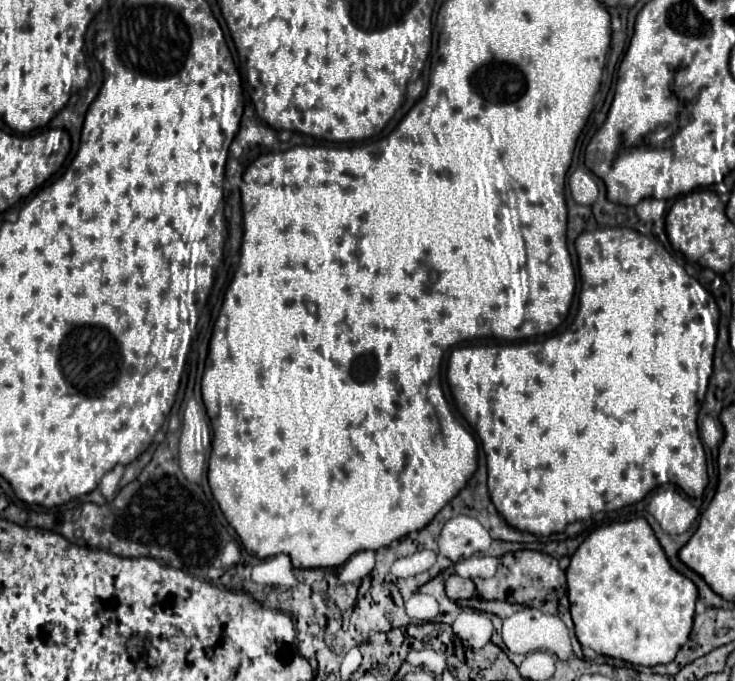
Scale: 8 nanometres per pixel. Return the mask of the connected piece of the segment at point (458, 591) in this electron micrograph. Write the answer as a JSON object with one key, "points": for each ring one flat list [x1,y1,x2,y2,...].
{"points":[[451,575,447,581,445,581,445,593,449,599,453,601,459,601,459,599,469,599,473,593,475,593,475,585,471,579,463,579,459,575]]}

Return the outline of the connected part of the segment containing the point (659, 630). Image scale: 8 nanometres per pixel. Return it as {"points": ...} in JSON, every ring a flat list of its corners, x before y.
{"points":[[643,517,595,529,571,557,567,587,579,643,607,657,633,665,667,665,693,629,697,587,669,565]]}

